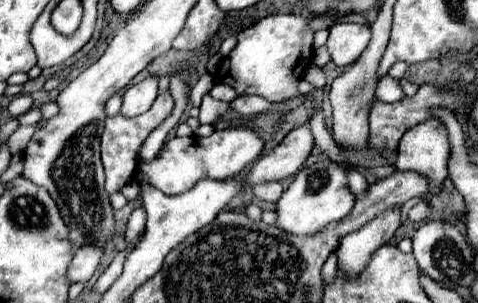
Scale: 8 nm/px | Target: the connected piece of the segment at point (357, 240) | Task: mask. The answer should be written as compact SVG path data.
M389 207L375 215L361 229L345 235L337 247L339 267L345 271L347 279L355 279L363 267L367 267L373 251L393 237L401 225L401 207Z

